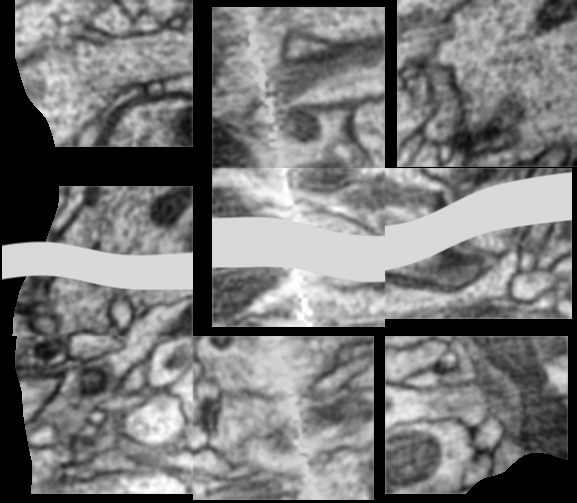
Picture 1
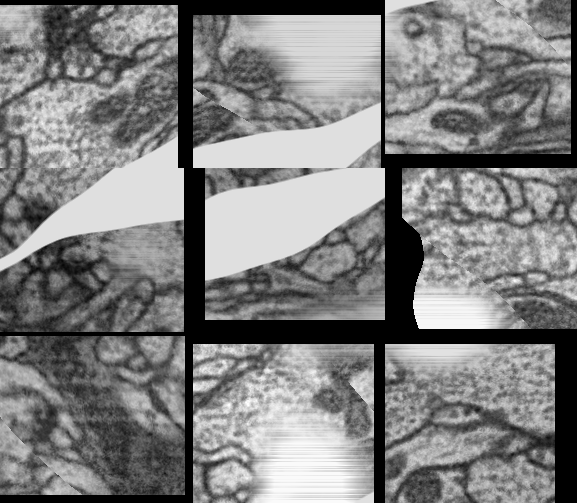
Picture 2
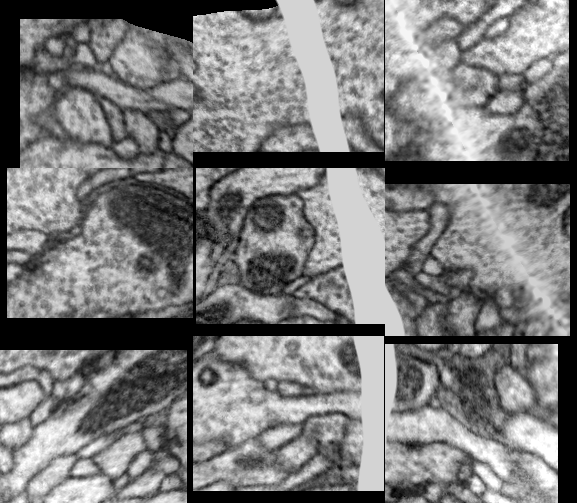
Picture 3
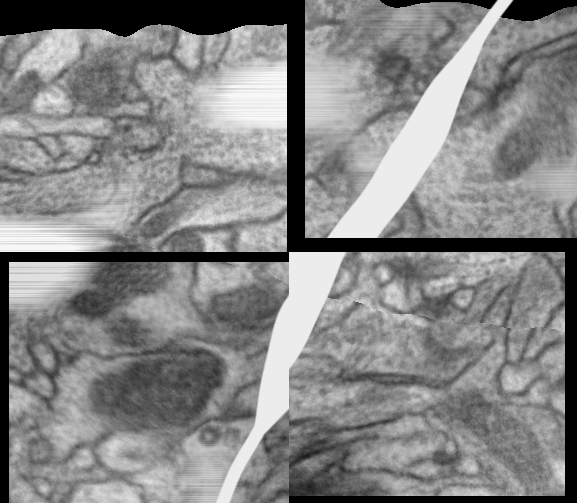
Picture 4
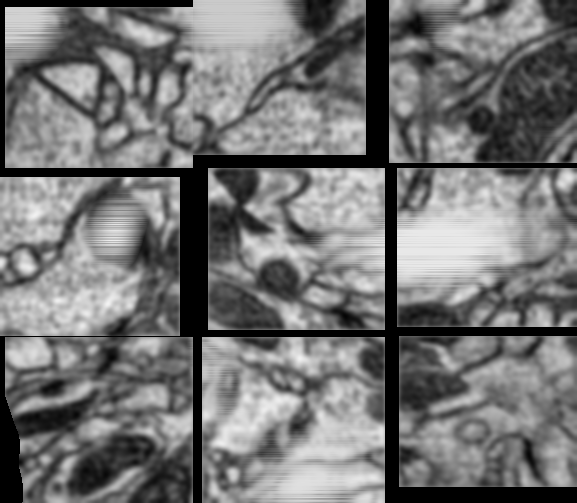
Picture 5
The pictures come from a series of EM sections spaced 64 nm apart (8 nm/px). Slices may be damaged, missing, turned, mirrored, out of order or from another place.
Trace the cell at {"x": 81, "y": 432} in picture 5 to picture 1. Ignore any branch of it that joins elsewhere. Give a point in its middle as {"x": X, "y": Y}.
{"x": 158, "y": 423}

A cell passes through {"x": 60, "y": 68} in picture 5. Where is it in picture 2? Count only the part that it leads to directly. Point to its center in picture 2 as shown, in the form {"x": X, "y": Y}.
{"x": 480, "y": 195}

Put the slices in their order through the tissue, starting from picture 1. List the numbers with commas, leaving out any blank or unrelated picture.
1, 4, 2, 3, 5

